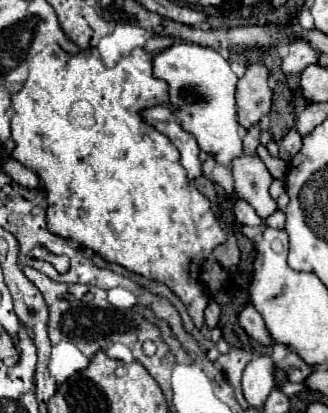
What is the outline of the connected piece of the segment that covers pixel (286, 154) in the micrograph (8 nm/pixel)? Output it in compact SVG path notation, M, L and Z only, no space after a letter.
M293 128L279 142L279 158L285 160L285 162L289 162L299 150L301 150L301 134Z

